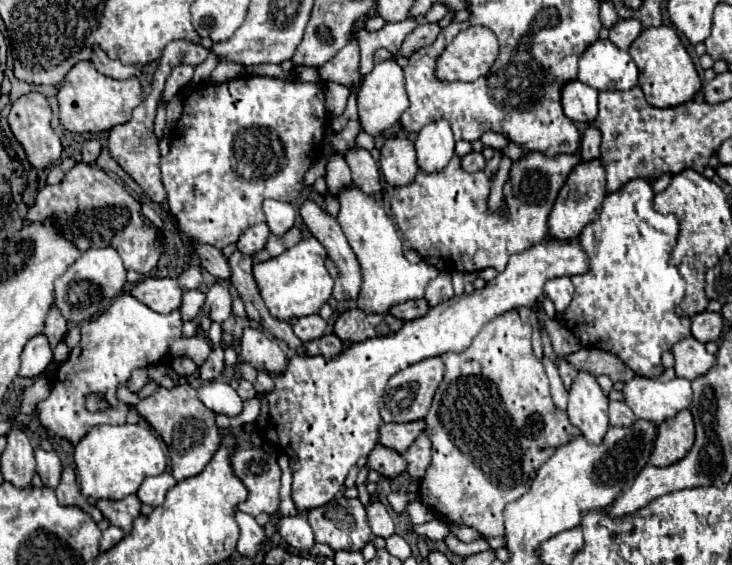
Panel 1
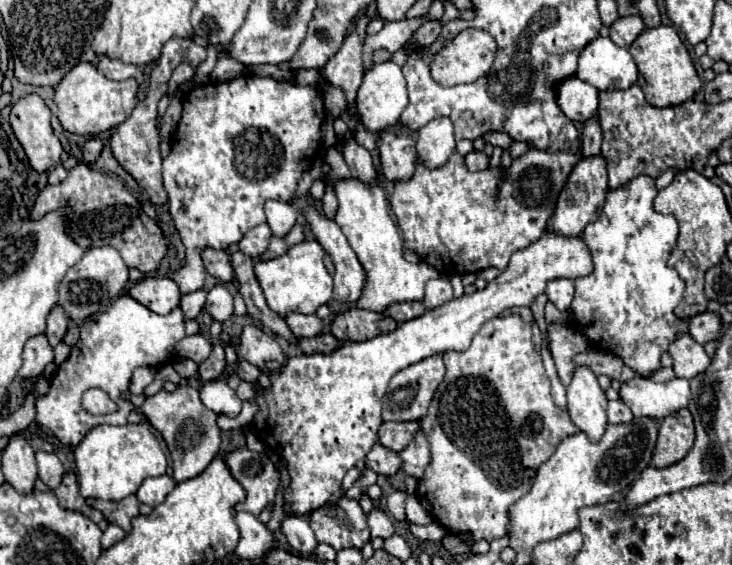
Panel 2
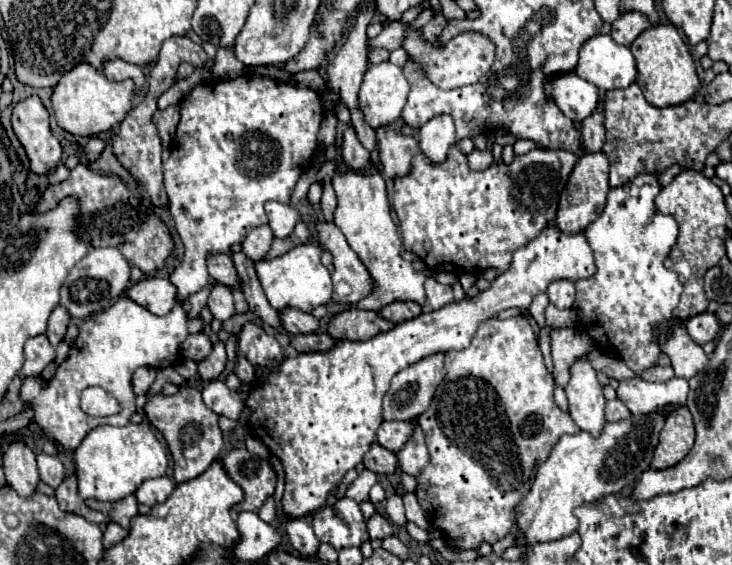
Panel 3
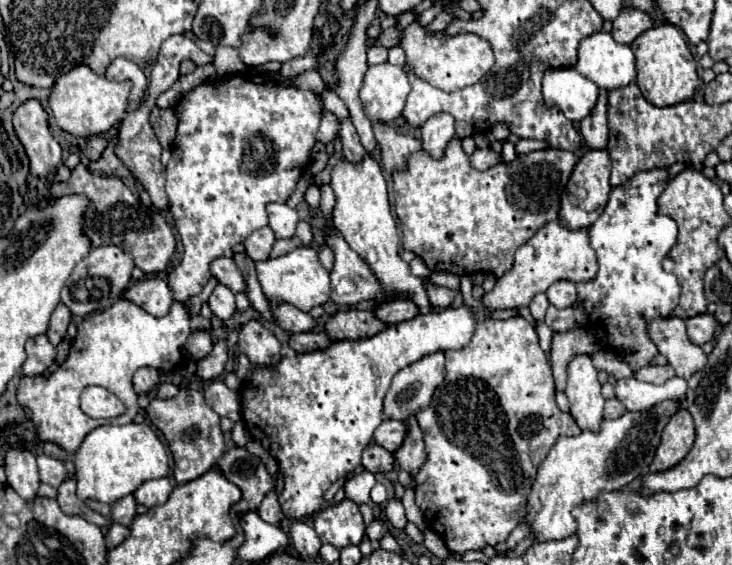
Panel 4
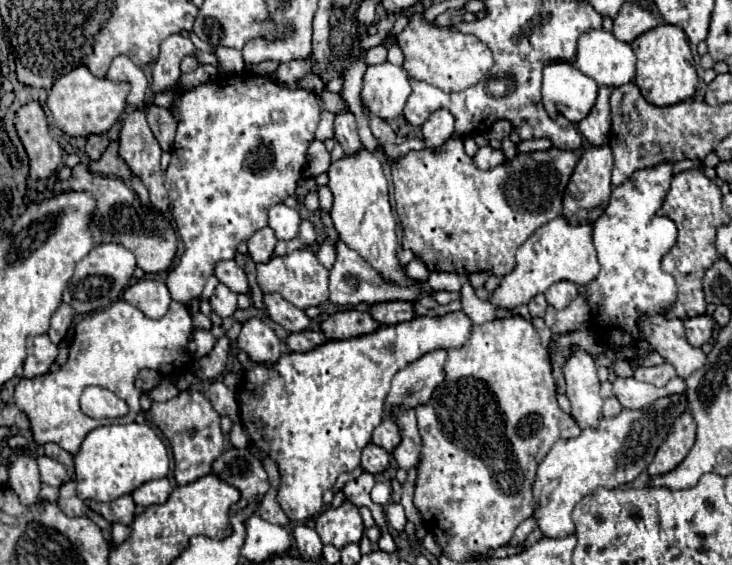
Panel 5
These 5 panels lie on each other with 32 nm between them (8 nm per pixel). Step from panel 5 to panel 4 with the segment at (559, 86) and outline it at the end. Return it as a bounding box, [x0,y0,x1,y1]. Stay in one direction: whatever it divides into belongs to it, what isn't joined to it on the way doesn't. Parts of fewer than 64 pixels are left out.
[542,68,598,122]

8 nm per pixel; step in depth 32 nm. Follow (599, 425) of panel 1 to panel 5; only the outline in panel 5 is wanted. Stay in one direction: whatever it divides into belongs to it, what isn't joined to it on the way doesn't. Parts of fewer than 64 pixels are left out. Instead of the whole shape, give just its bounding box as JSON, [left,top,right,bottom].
[564,348,602,428]

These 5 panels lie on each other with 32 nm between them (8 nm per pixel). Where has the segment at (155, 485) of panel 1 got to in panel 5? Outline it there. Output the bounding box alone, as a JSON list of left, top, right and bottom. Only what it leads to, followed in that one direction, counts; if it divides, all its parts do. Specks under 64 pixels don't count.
[132,478,172,506]

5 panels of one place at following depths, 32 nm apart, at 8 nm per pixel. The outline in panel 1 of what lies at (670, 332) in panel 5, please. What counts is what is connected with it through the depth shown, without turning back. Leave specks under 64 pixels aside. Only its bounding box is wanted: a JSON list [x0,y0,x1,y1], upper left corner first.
[672,336,716,380]

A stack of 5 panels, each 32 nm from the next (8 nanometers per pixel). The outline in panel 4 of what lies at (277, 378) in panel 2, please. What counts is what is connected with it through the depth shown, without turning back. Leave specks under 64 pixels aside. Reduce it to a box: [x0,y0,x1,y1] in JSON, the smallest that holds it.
[240,220,598,520]

